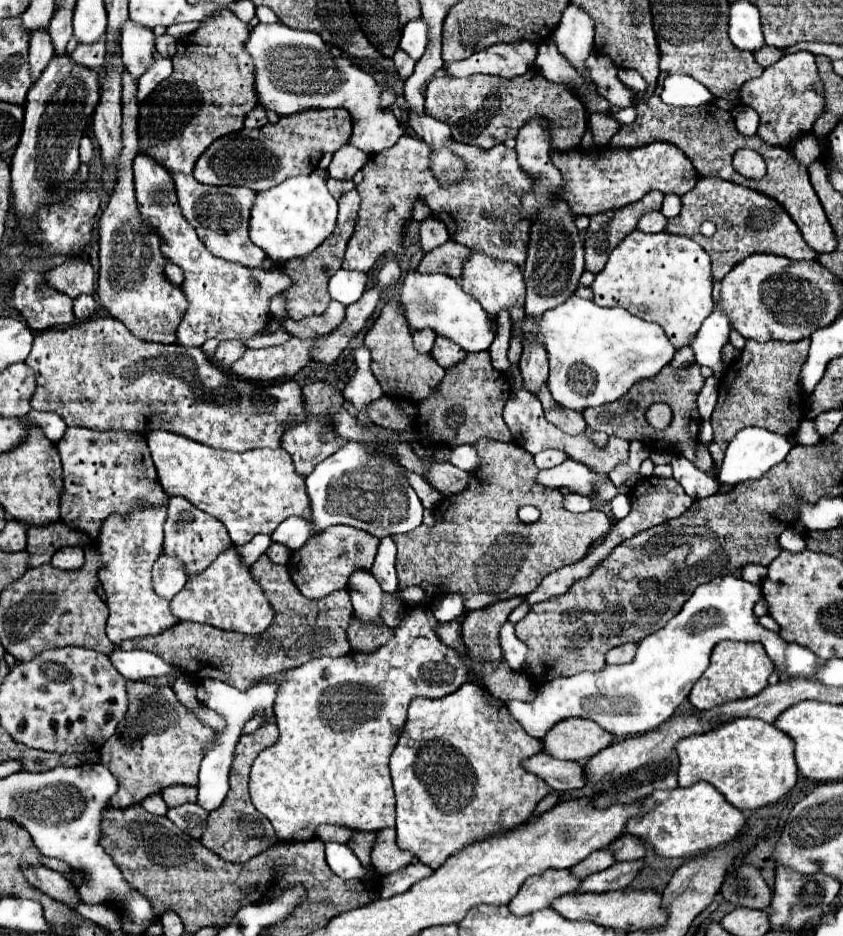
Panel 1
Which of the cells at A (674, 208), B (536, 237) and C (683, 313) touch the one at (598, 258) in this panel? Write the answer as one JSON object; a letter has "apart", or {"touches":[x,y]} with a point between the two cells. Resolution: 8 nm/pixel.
{"A":{"touches":[661,203]},"B":{"touches":[583,250]},"C":{"touches":[613,249]}}

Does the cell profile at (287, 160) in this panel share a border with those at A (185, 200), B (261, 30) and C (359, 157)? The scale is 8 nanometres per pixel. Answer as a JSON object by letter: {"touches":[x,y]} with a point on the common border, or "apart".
{"A":{"touches":[223,185]},"B":{"touches":[329,108]},"C":{"touches":[340,147]}}

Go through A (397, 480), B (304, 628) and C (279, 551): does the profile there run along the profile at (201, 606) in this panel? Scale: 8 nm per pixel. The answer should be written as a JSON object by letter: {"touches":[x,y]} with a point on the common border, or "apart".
{"A":{"touches":[240,557]},"B":{"touches":[239,631]},"C":"apart"}

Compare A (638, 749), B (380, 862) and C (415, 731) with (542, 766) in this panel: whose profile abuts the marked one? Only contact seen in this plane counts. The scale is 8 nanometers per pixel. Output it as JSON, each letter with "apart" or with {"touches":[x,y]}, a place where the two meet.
{"A":{"touches":[577,787]},"B":"apart","C":{"touches":[531,773]}}

